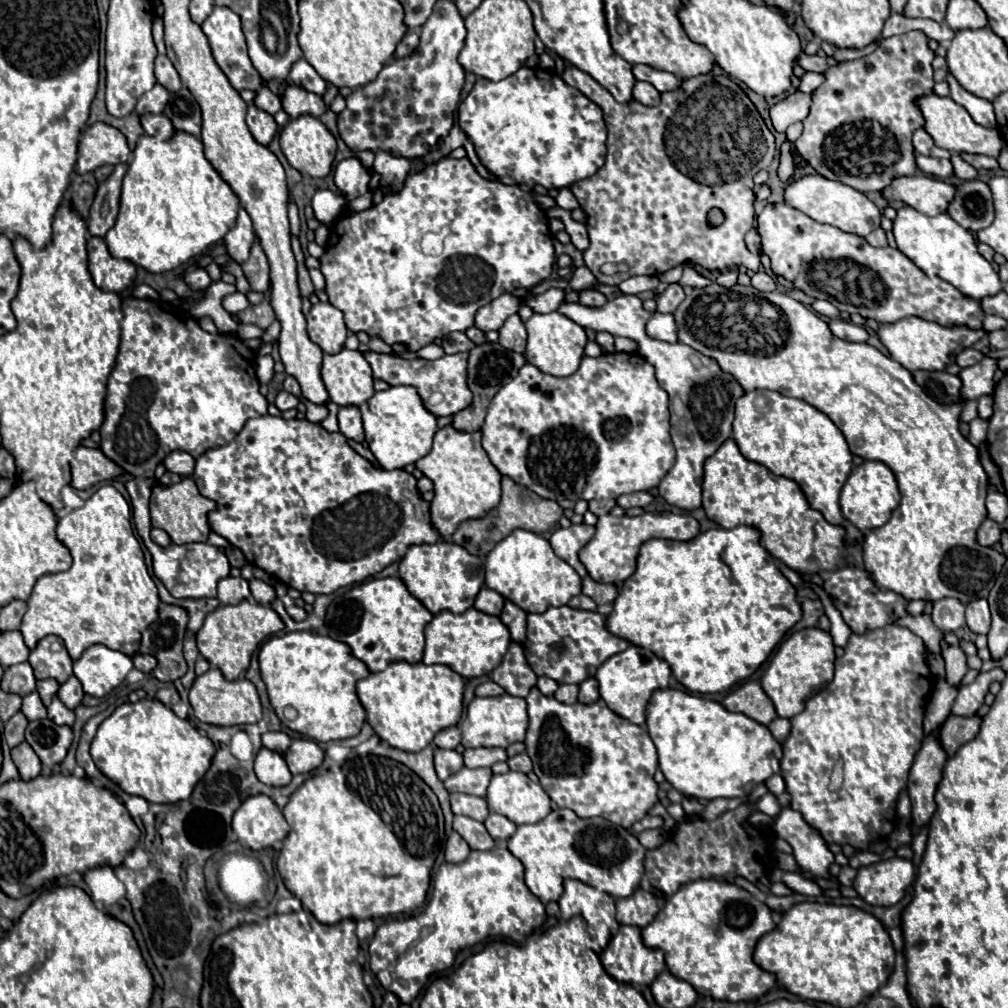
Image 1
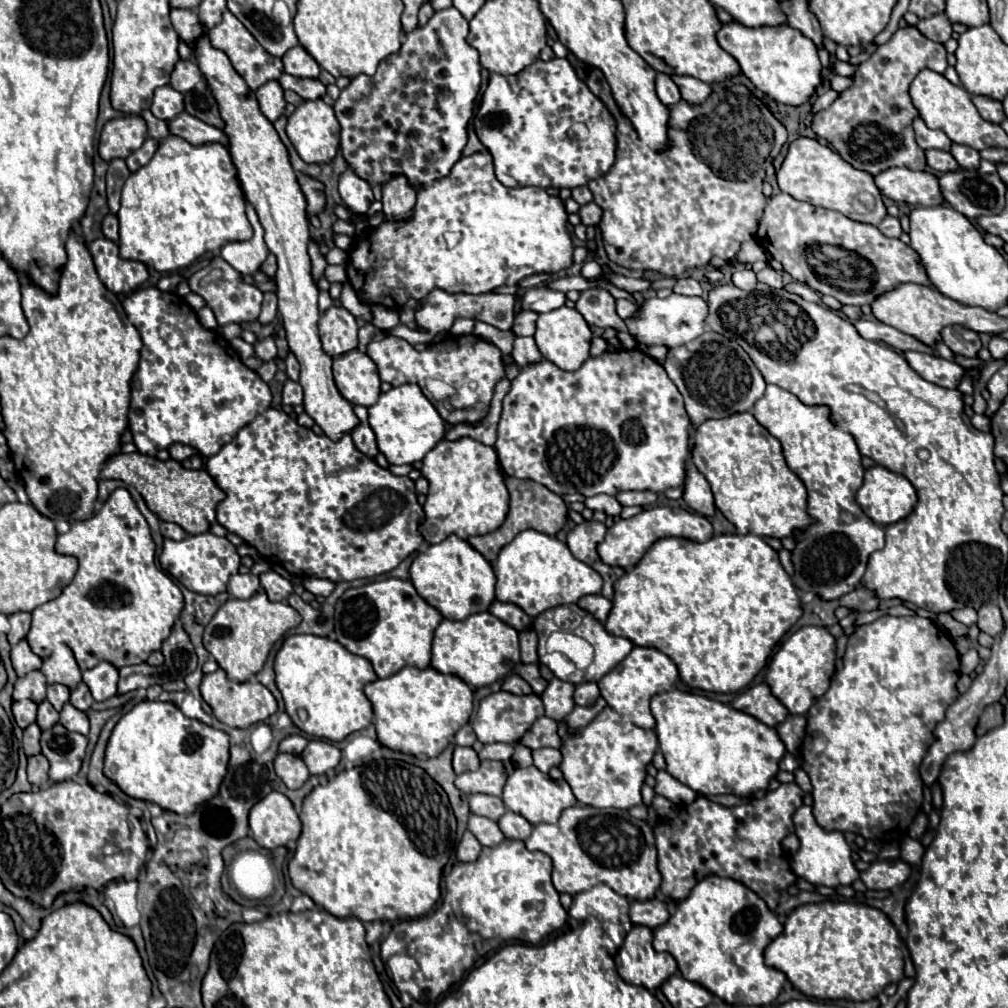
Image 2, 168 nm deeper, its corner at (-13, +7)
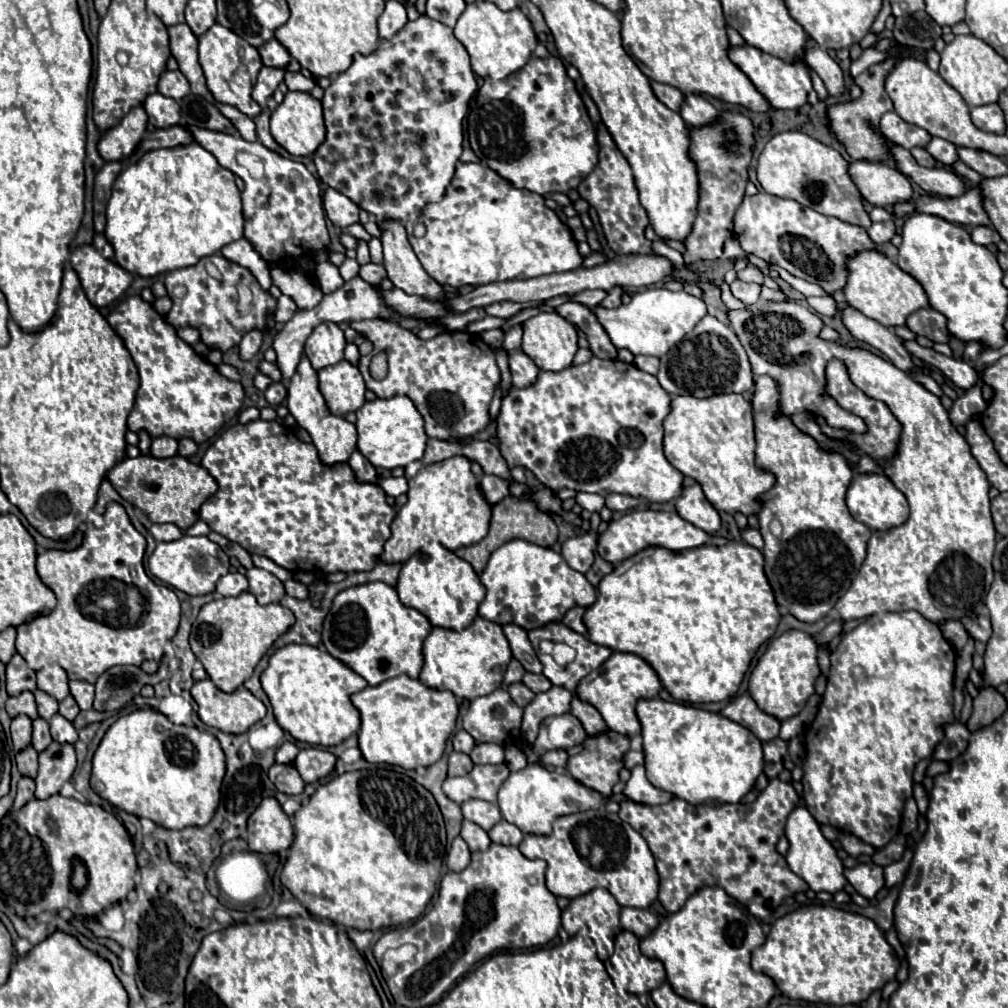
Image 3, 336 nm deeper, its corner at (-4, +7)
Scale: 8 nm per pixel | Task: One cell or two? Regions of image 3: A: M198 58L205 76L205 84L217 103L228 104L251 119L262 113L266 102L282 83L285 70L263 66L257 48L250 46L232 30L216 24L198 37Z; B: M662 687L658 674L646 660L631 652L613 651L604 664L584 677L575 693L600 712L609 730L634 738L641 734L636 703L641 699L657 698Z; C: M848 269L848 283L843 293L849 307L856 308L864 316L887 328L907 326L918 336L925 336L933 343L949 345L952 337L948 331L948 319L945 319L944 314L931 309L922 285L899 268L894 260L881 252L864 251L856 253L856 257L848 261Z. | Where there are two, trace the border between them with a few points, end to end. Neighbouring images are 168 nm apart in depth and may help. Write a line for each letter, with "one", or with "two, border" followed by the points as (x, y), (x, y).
A: two, border (263, 66), (257, 73), (250, 92), (251, 97), (262, 108)
B: one
C: two, border (930, 309), (923, 308), (914, 311), (907, 318), (907, 325)

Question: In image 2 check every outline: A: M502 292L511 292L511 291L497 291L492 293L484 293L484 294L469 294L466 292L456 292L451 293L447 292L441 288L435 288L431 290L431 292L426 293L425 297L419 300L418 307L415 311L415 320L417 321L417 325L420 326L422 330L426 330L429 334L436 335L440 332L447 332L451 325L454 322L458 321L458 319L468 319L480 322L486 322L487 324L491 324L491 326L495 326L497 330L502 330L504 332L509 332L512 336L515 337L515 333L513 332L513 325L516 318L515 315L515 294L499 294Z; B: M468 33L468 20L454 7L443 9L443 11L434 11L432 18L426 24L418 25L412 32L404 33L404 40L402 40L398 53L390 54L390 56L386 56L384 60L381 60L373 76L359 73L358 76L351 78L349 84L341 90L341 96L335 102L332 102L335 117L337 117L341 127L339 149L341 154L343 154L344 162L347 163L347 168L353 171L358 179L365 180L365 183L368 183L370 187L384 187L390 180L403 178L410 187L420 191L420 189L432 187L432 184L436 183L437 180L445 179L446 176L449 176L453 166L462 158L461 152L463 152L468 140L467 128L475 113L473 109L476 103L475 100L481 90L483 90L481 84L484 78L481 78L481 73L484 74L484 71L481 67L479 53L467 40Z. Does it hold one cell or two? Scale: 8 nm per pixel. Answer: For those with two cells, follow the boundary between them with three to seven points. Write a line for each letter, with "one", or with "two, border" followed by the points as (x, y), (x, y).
A: one
B: one

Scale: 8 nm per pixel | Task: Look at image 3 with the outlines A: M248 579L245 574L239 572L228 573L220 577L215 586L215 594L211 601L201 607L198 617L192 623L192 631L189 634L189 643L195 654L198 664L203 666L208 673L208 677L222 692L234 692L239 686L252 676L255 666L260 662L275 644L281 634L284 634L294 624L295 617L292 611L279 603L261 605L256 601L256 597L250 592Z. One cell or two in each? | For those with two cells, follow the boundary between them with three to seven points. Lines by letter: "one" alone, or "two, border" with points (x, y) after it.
A: two, border (246, 592), (242, 591), (237, 595), (218, 597)

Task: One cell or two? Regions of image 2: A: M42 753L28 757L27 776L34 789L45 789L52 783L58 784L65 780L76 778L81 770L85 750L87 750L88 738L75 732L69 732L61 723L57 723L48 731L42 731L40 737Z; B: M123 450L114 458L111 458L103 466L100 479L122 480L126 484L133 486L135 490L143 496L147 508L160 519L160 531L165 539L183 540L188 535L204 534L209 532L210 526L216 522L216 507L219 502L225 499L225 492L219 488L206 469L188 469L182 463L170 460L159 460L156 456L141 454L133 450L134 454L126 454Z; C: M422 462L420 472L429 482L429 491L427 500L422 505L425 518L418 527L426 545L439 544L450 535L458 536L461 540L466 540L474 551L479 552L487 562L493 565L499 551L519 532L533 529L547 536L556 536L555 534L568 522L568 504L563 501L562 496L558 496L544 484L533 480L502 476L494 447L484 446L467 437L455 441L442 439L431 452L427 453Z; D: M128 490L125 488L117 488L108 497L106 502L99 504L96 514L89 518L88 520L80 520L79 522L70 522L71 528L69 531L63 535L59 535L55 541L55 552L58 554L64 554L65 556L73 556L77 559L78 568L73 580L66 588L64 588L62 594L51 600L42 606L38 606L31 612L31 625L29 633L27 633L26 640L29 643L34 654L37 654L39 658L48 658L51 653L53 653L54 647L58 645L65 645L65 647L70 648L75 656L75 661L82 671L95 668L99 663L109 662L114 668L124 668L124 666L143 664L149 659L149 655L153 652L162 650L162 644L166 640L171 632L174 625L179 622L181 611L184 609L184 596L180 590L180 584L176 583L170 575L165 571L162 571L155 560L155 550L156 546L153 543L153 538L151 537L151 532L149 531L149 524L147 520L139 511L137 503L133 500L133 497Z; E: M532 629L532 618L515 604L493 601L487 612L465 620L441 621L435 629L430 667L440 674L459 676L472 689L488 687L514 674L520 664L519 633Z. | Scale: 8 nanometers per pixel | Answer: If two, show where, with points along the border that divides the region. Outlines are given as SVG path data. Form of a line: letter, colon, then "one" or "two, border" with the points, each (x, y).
A: two, border (42, 752), (42, 755), (48, 762), (47, 774), (48, 780), (51, 783)
B: two, border (160, 521), (177, 523), (188, 534)
C: two, border (505, 478), (509, 500), (504, 520), (489, 533), (471, 535), (466, 540)
D: one
E: two, border (487, 611), (508, 623), (518, 633)

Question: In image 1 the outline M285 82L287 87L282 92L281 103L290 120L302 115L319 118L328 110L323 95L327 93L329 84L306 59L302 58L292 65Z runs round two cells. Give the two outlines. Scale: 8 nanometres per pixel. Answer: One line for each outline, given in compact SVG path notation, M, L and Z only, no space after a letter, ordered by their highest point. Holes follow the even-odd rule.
M304 58L292 65L292 69L285 82L287 85L302 87L302 89L320 96L327 93L327 89L329 89L327 81L322 79L316 69Z
M287 85L284 88L284 92L281 95L281 103L282 109L290 116L290 120L298 119L302 115L311 115L311 117L319 118L328 110L323 96L294 85Z

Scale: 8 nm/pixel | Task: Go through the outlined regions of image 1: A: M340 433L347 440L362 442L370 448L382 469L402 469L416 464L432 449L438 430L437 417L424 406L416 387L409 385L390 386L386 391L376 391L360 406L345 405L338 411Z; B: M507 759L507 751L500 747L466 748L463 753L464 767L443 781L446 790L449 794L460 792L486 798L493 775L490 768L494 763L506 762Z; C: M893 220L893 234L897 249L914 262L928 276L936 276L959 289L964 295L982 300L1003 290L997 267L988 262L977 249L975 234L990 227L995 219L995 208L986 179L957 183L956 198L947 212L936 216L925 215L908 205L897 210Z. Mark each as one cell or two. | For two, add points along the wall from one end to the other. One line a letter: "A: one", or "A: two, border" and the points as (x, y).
A: two, border (359, 406), (364, 431), (364, 442)
B: two, border (464, 766), (477, 767), (489, 768)
C: two, border (947, 211), (960, 225), (973, 235)

